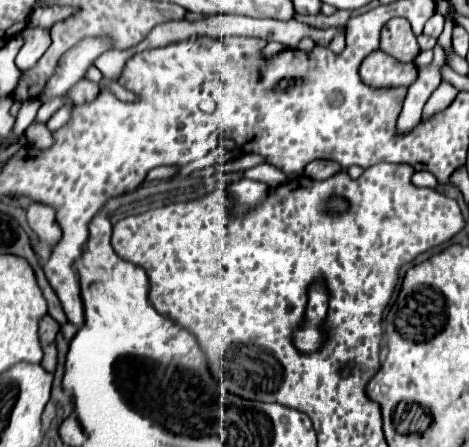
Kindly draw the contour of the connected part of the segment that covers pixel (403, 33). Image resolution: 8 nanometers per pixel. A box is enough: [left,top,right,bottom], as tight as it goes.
[381,18,419,62]

